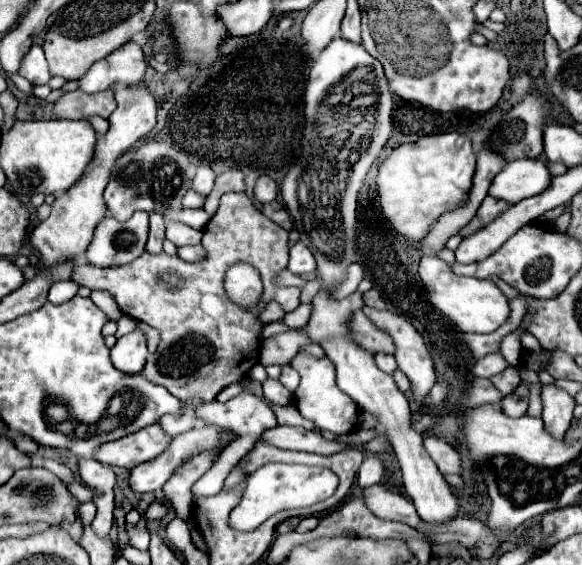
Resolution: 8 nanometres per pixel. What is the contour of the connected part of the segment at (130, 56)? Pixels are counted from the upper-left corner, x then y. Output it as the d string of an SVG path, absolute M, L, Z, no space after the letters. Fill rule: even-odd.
M130 40L100 62L92 64L88 74L78 80L78 88L92 94L108 90L114 82L118 82L120 86L136 86L142 82L144 70L146 60L142 46Z

